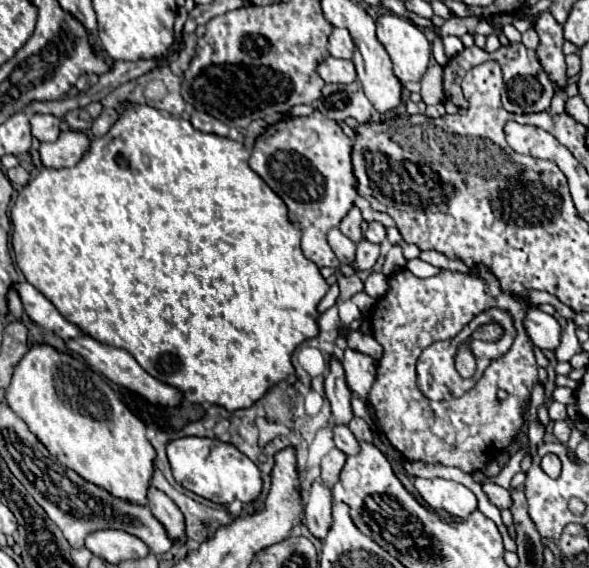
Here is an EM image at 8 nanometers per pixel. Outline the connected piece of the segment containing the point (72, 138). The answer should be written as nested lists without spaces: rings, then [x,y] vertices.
[[[67,130],[61,132],[61,136],[51,142],[51,144],[41,144],[39,146],[39,156],[41,156],[41,166],[43,168],[69,168],[75,166],[85,150],[89,148],[89,138],[81,132]]]

